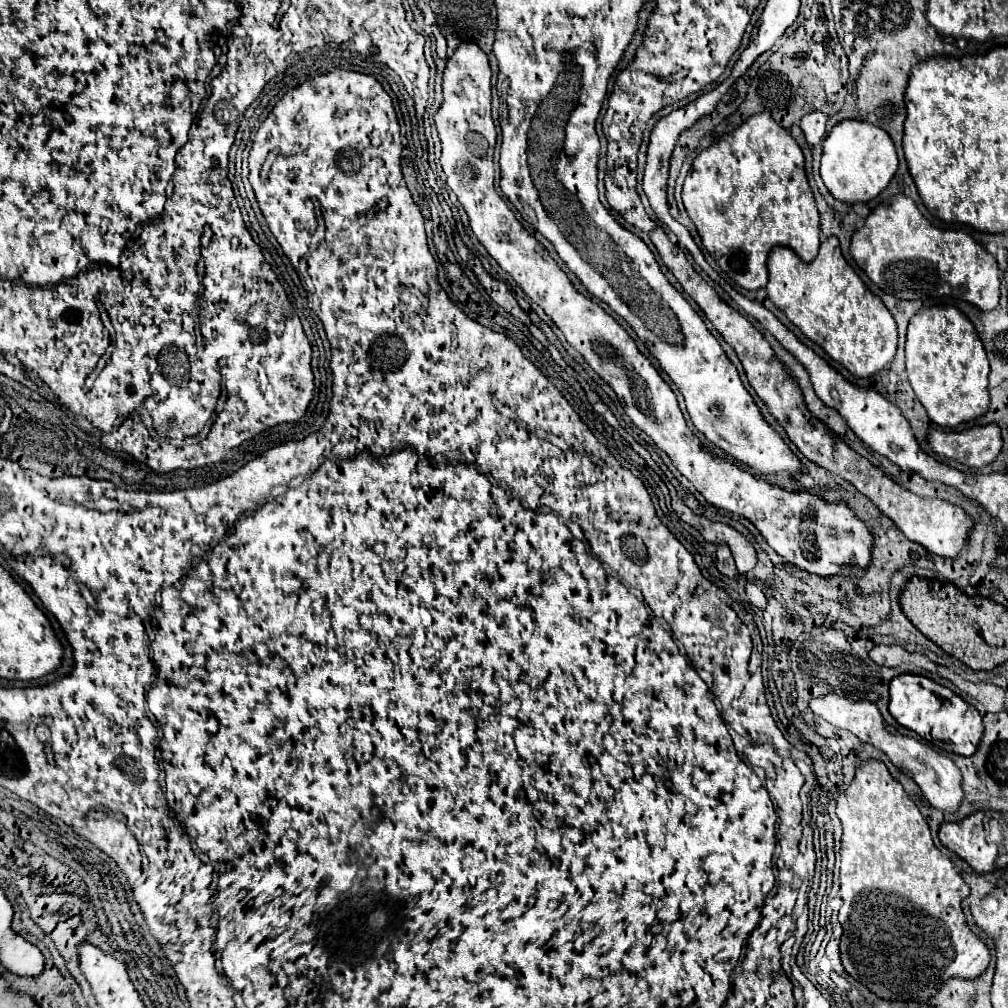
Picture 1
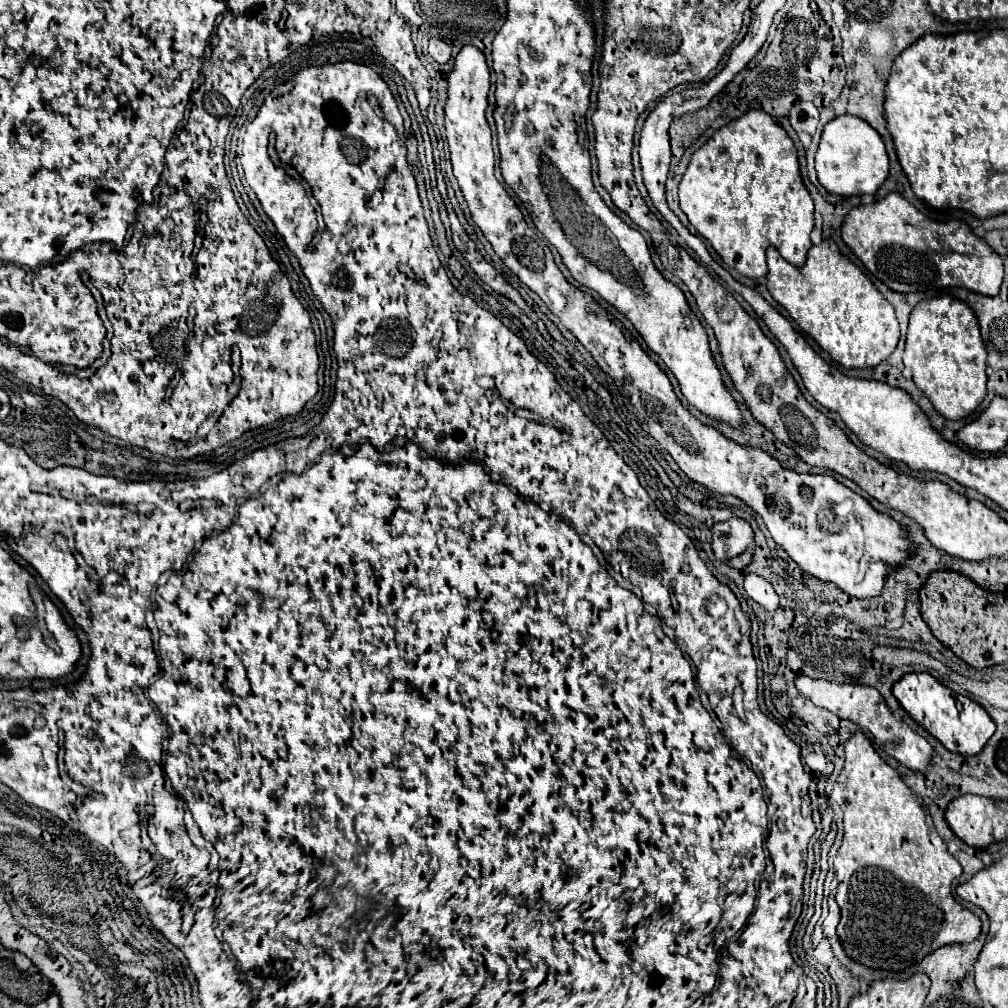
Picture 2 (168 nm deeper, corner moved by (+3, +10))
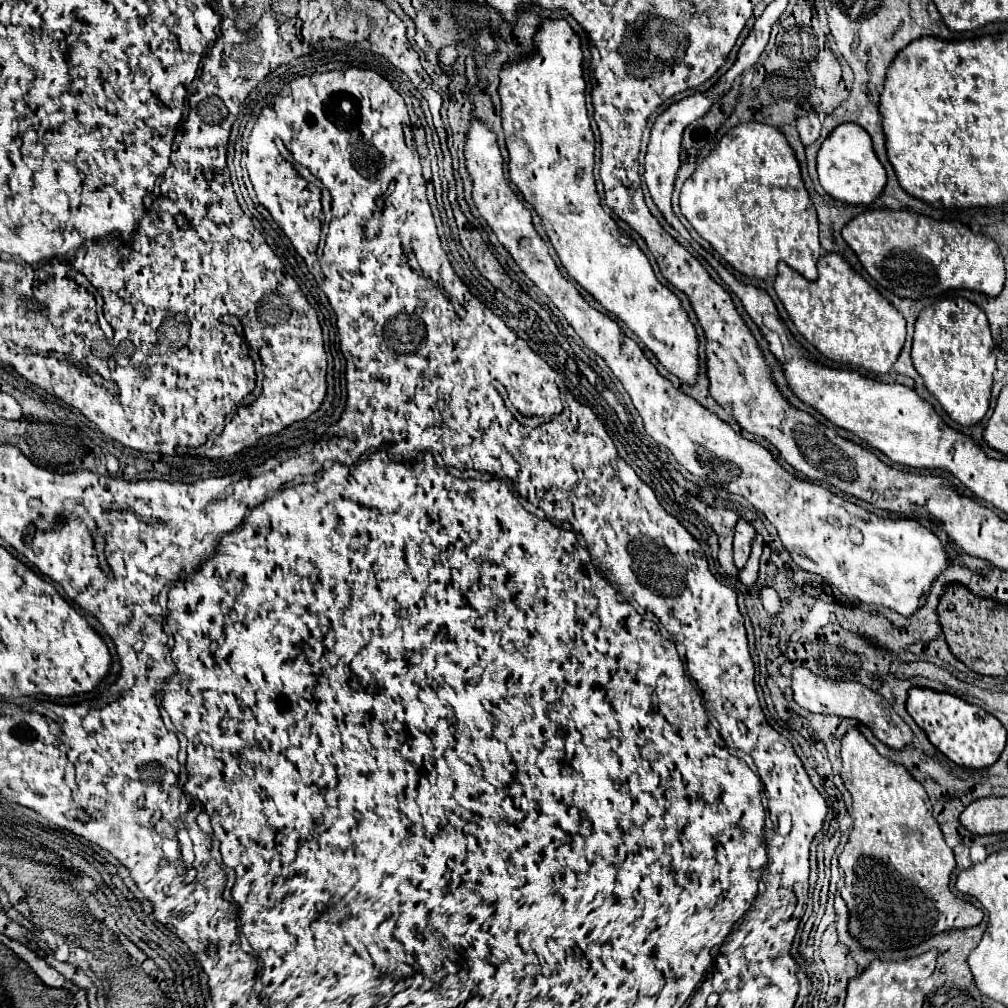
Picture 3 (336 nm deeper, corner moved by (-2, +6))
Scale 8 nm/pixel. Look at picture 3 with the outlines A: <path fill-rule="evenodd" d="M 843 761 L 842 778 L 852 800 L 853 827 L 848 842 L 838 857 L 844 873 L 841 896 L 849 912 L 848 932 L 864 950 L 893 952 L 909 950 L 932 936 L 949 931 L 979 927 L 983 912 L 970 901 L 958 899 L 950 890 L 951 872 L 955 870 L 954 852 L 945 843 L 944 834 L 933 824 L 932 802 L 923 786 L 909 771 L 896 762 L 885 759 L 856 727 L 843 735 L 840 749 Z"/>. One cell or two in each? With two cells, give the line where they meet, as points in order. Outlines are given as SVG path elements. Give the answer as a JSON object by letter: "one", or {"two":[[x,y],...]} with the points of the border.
{"A":"one"}

